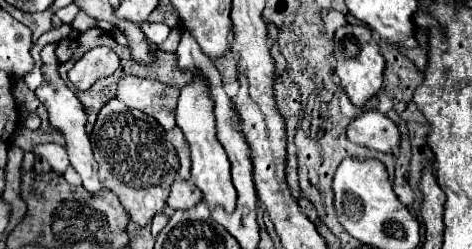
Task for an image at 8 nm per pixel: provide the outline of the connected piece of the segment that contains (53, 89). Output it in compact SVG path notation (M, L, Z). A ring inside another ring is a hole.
M49 43L41 49L41 73L43 73L43 83L35 89L39 101L45 105L47 113L49 113L49 123L53 129L57 129L59 133L63 133L65 139L65 149L69 153L69 161L71 167L81 175L83 179L83 187L89 193L99 193L103 189L103 183L97 177L97 161L93 157L93 149L89 143L89 137L85 133L85 123L87 123L87 115L83 111L81 101L75 97L75 93L63 83L63 79L59 77L59 61L55 57L55 47L57 43Z

